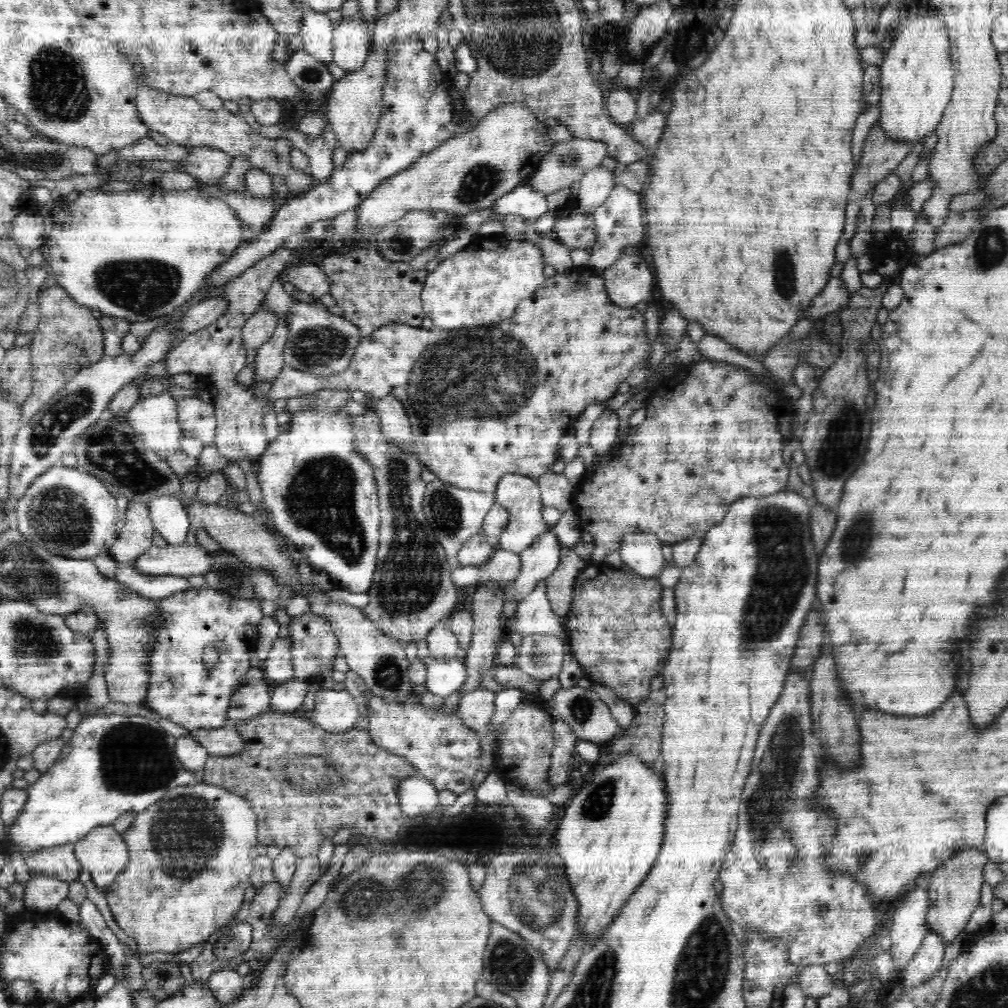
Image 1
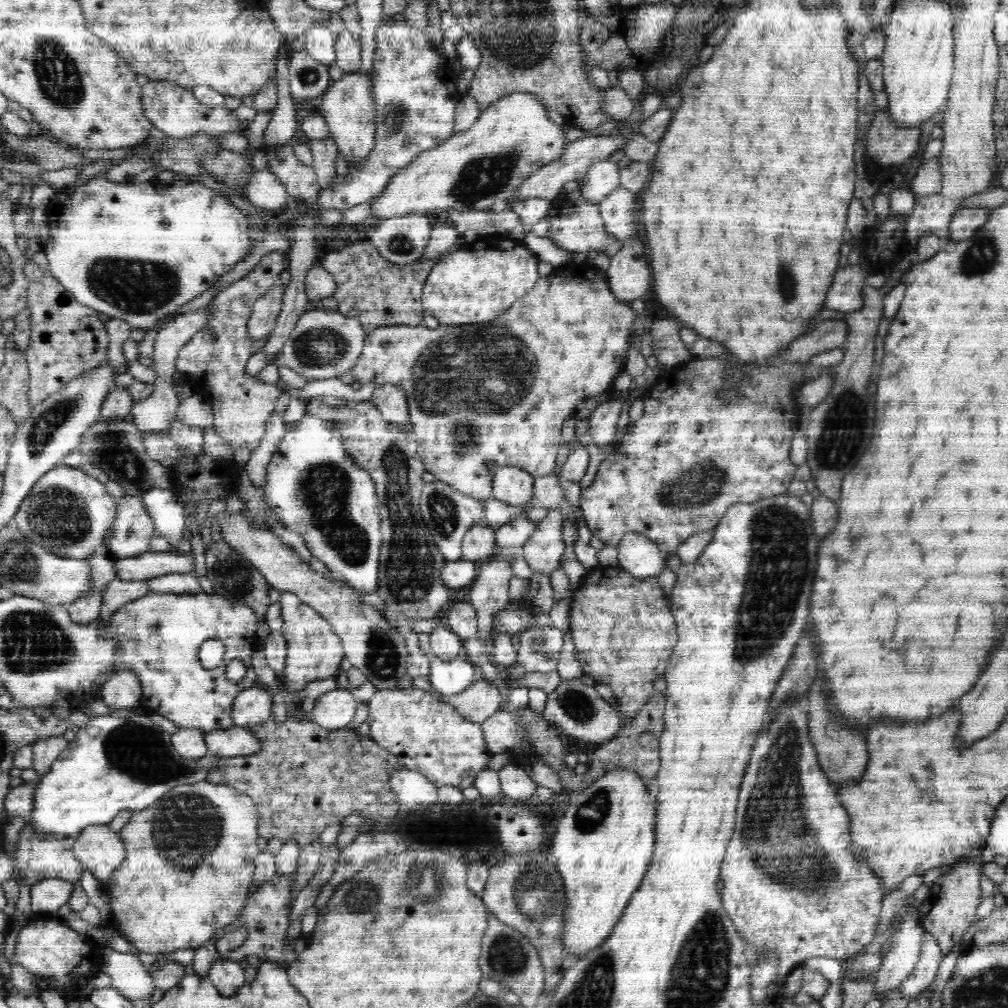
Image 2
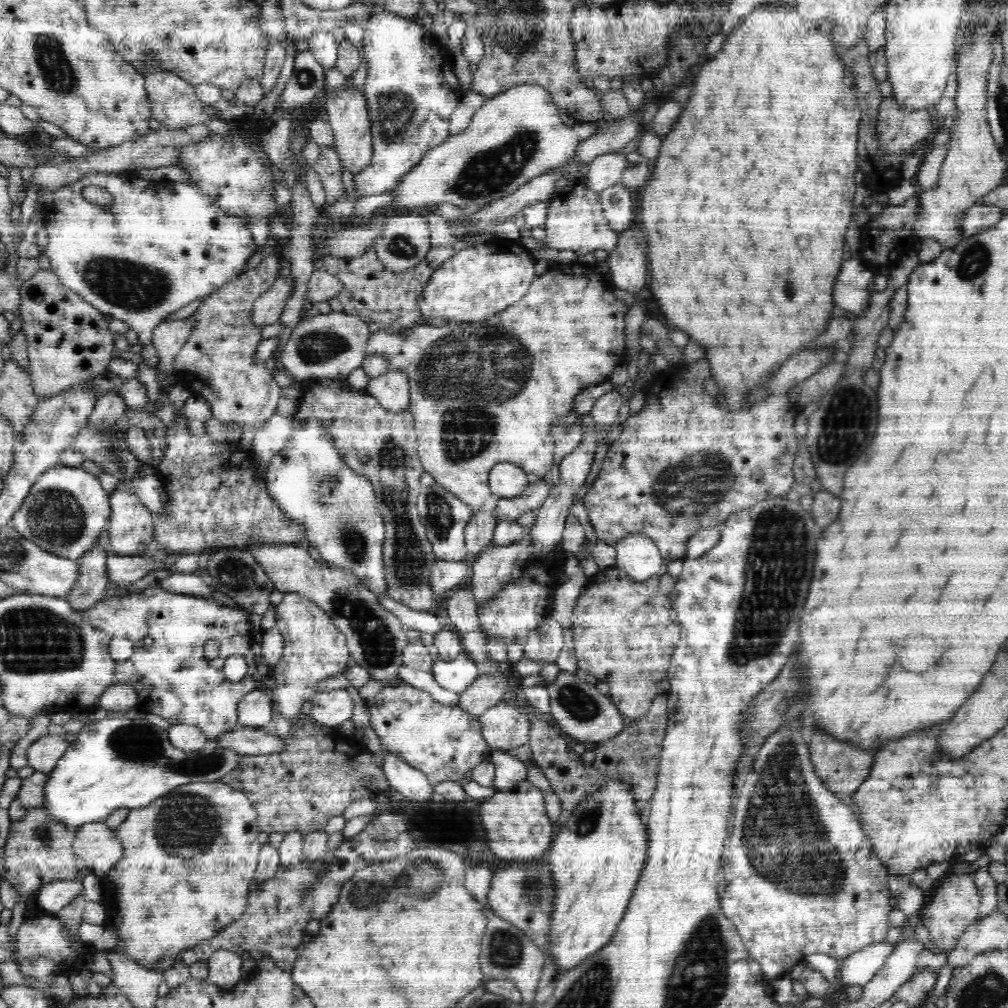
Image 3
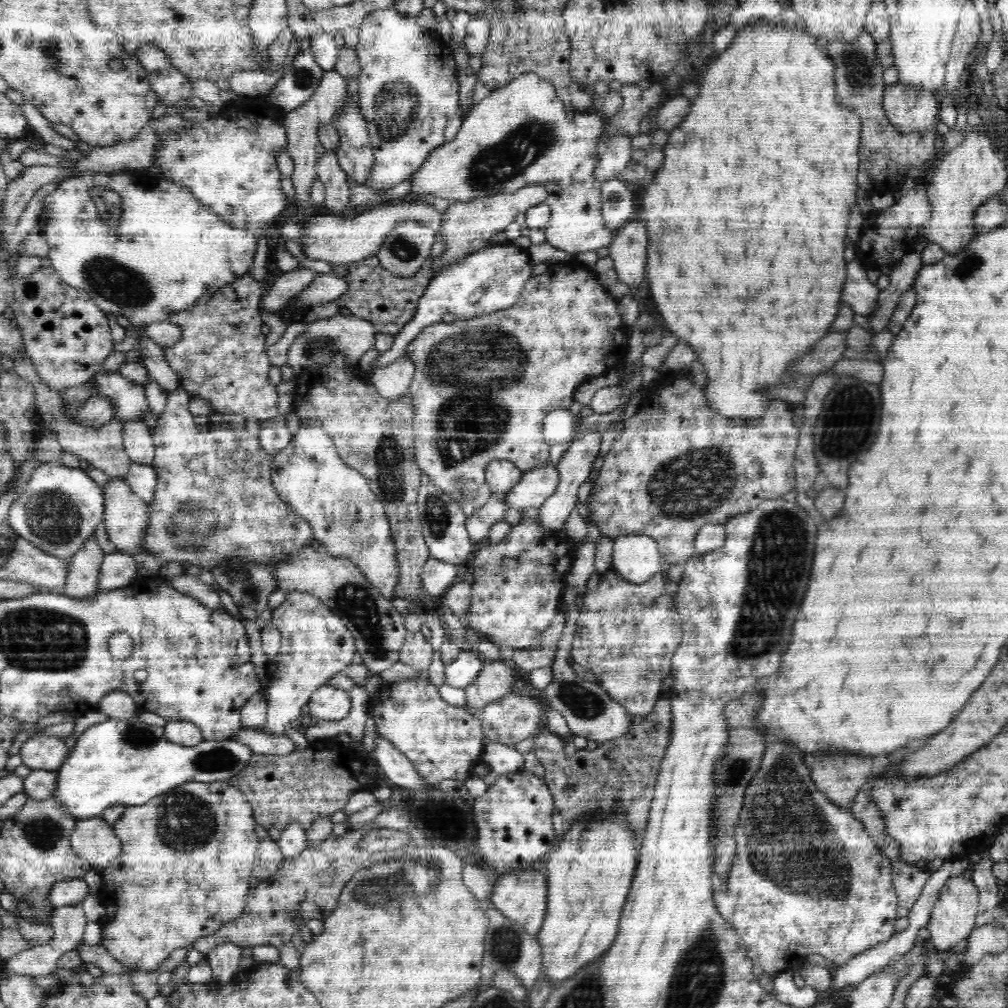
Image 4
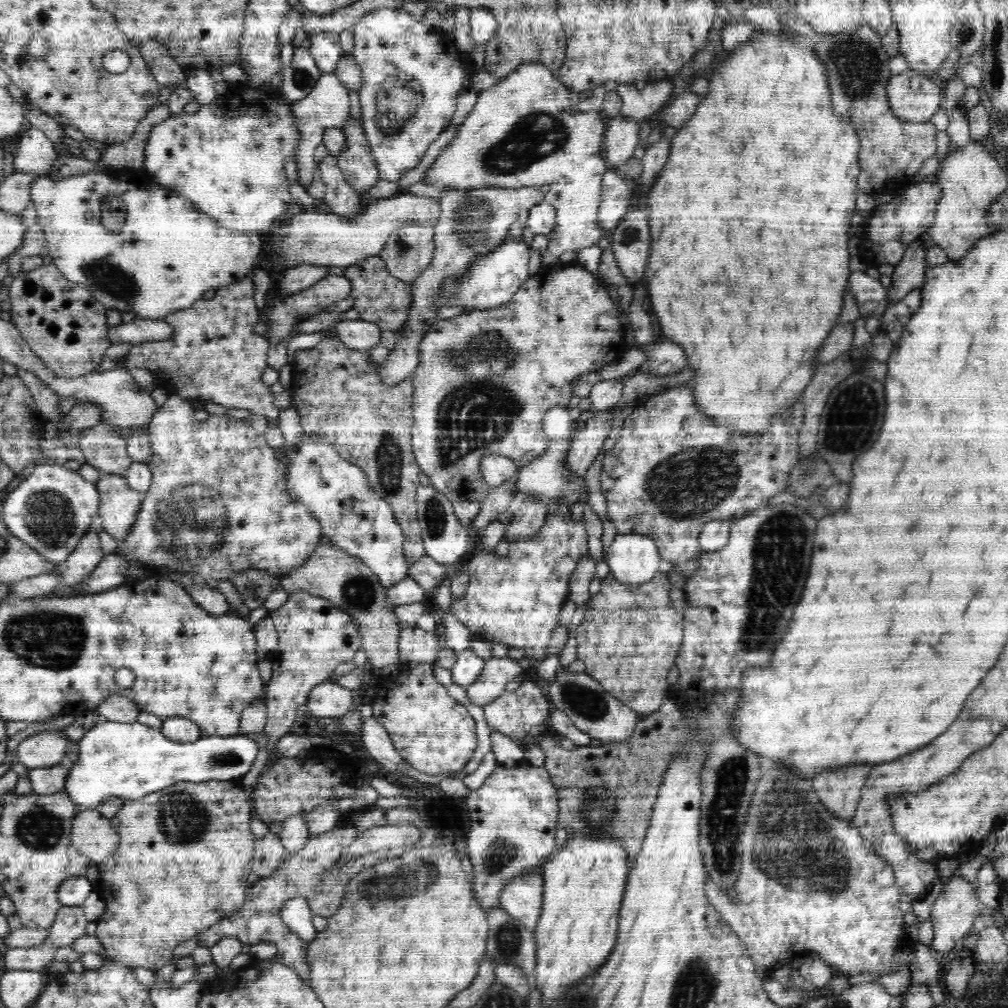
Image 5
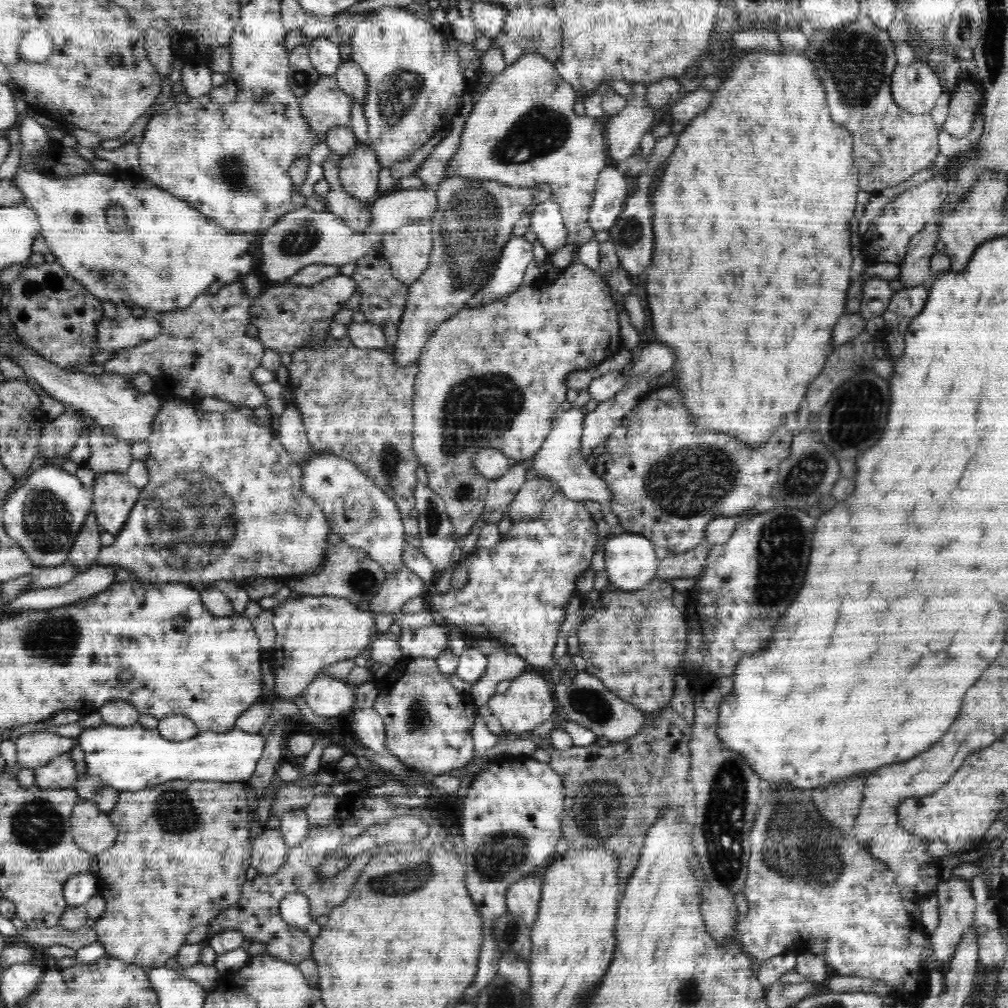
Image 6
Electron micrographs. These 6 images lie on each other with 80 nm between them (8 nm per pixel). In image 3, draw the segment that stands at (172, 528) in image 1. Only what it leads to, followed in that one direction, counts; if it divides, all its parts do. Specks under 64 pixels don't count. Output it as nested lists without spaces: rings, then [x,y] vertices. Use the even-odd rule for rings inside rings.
[[[145,467],[142,470],[136,470],[138,474],[132,480],[134,493],[142,501],[142,504],[149,508],[149,511],[156,516],[166,512],[168,506],[168,495],[162,488],[162,481],[157,476],[156,468]]]

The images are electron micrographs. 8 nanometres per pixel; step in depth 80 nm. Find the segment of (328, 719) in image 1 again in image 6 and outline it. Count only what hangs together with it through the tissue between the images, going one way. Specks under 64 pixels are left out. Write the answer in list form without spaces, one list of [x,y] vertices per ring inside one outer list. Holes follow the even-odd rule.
[[[319,675],[302,692],[307,705],[320,716],[341,716],[355,705],[357,685]]]

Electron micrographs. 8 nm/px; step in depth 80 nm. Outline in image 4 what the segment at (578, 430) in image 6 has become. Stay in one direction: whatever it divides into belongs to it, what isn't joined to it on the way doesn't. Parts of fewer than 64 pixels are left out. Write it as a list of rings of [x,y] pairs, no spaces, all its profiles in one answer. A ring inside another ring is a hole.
[[[552,463],[523,472],[520,482],[505,494],[508,509],[522,513],[526,508],[540,508],[543,502],[554,494],[560,483],[557,466]]]

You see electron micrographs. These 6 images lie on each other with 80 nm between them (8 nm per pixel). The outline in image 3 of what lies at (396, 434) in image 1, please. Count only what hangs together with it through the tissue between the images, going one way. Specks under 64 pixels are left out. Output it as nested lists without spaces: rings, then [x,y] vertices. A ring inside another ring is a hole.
[[[387,370],[378,378],[372,378],[366,388],[369,394],[386,409],[401,411],[409,408],[410,386],[407,376],[401,370],[396,372]]]

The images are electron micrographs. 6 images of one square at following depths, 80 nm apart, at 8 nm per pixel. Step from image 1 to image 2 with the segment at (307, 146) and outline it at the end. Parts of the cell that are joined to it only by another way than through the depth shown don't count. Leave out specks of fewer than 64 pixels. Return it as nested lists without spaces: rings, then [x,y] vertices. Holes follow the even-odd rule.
[[[331,136],[320,140],[311,139],[308,145],[313,154],[311,167],[318,177],[318,185],[324,190],[330,190],[337,175],[334,161],[338,156],[338,147]]]

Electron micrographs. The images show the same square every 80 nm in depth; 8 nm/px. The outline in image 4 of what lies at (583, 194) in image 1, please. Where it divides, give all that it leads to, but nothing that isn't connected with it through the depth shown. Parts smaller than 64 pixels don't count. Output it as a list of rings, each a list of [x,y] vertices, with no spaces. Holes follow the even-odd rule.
[[[618,134],[610,136],[608,146],[599,152],[596,166],[597,180],[604,183],[609,179],[620,178],[620,174],[628,162],[630,162],[630,153],[632,136]]]

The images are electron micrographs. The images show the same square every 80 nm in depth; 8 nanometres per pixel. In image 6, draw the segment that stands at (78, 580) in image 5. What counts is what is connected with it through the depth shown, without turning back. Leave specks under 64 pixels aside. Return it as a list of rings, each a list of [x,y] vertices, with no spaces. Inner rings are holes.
[[[90,512],[70,550],[66,564],[78,566],[78,569],[86,569],[88,565],[92,565],[103,547],[100,539],[101,533],[95,512]]]

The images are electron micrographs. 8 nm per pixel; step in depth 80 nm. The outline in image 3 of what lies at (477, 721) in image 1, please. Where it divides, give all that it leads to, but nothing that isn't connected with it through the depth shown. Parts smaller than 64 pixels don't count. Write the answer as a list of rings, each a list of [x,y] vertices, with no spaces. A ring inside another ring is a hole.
[[[498,671],[494,675],[481,675],[476,679],[464,692],[459,693],[457,705],[470,713],[470,716],[478,719],[490,706],[496,706],[498,702],[502,701],[503,694],[508,690],[506,678]]]

